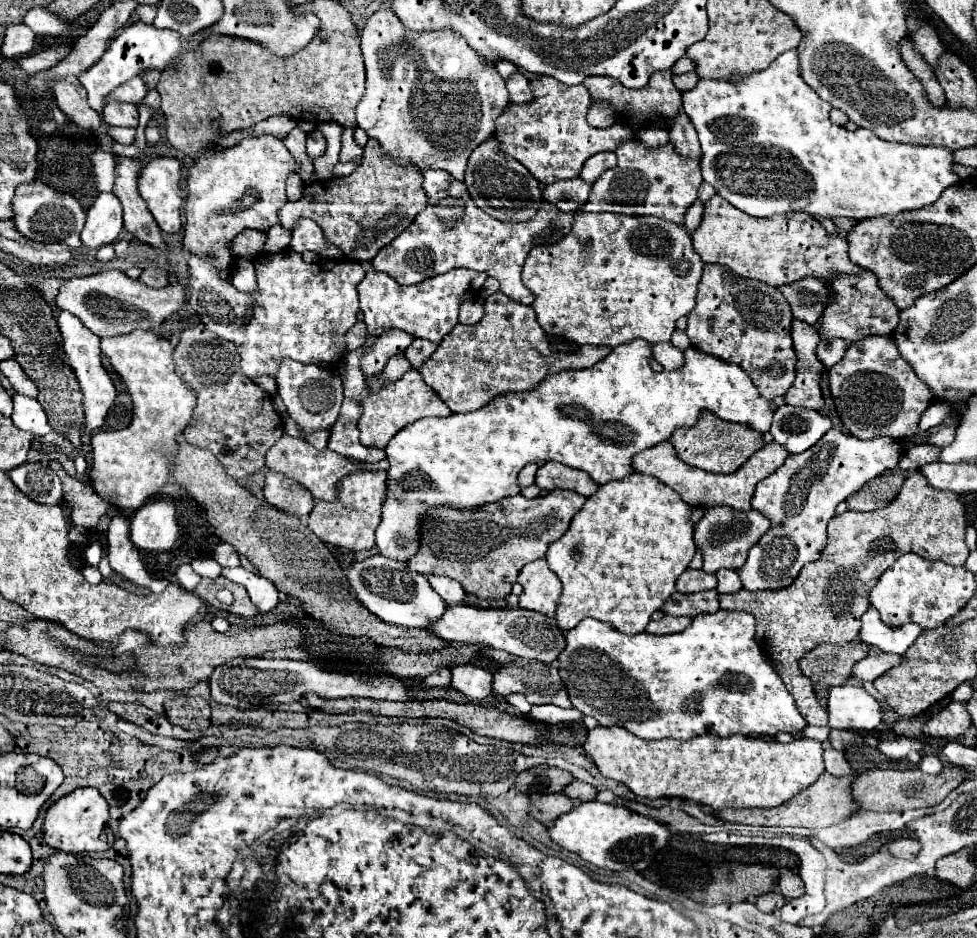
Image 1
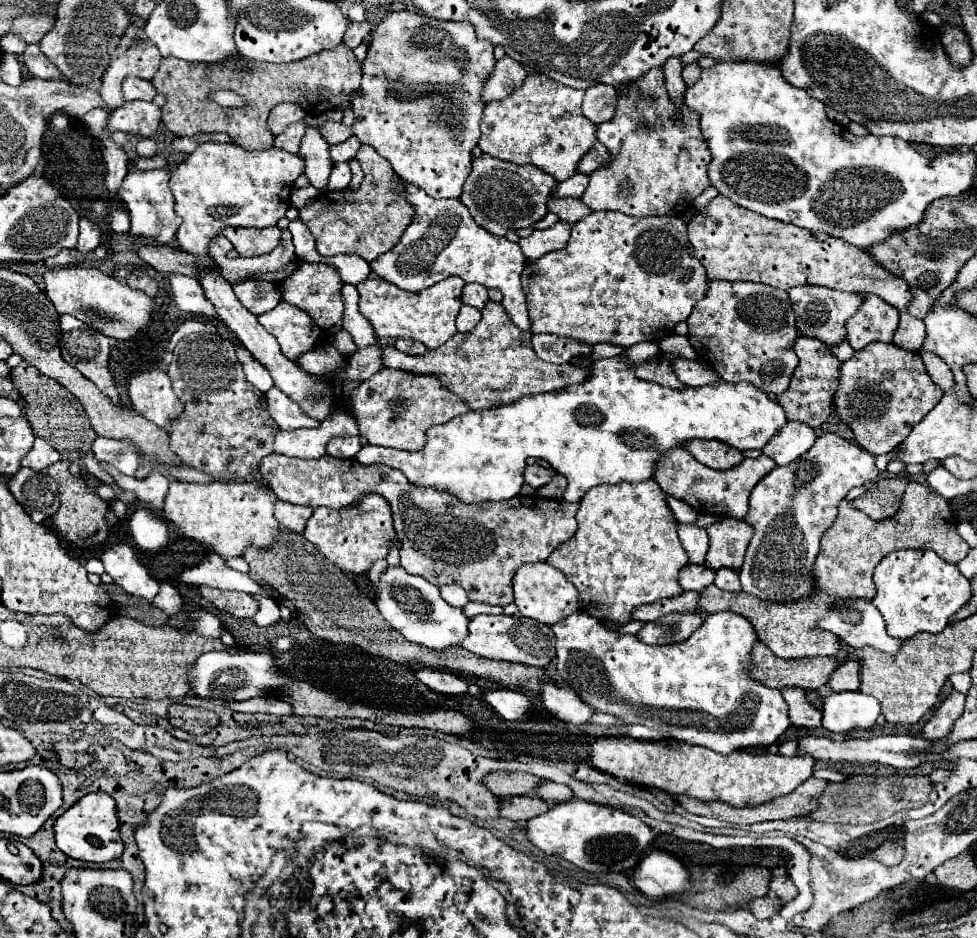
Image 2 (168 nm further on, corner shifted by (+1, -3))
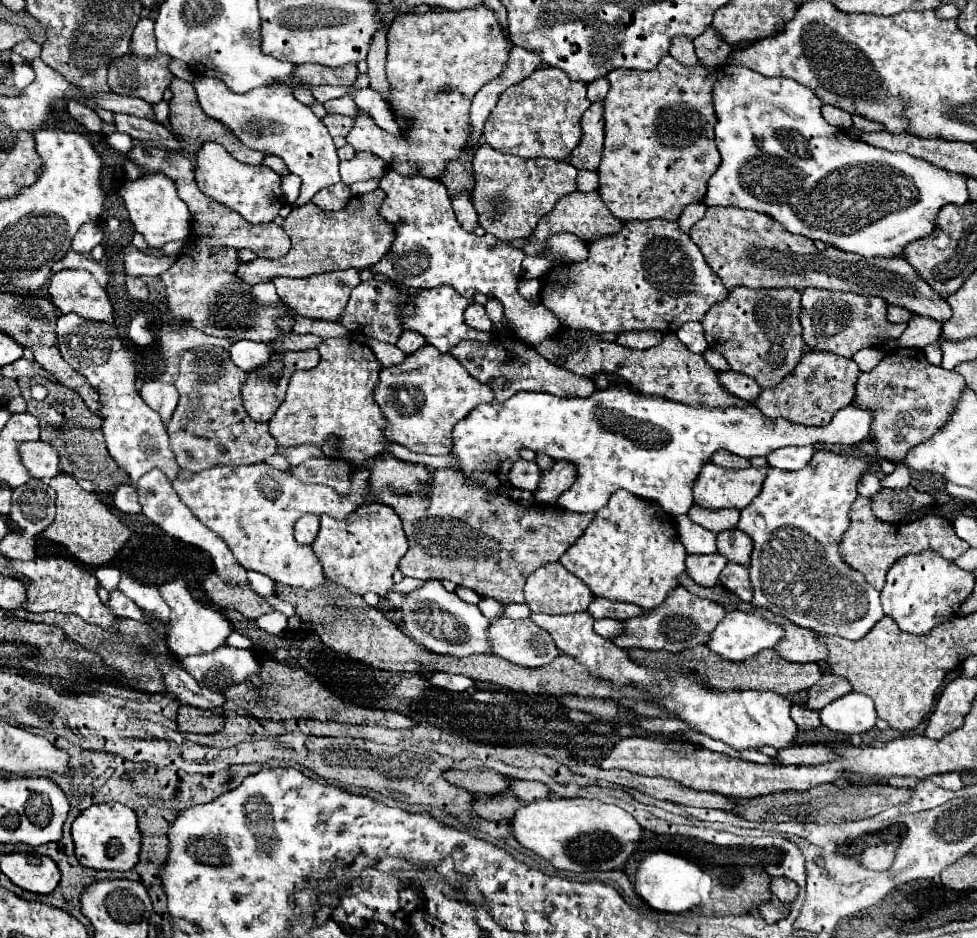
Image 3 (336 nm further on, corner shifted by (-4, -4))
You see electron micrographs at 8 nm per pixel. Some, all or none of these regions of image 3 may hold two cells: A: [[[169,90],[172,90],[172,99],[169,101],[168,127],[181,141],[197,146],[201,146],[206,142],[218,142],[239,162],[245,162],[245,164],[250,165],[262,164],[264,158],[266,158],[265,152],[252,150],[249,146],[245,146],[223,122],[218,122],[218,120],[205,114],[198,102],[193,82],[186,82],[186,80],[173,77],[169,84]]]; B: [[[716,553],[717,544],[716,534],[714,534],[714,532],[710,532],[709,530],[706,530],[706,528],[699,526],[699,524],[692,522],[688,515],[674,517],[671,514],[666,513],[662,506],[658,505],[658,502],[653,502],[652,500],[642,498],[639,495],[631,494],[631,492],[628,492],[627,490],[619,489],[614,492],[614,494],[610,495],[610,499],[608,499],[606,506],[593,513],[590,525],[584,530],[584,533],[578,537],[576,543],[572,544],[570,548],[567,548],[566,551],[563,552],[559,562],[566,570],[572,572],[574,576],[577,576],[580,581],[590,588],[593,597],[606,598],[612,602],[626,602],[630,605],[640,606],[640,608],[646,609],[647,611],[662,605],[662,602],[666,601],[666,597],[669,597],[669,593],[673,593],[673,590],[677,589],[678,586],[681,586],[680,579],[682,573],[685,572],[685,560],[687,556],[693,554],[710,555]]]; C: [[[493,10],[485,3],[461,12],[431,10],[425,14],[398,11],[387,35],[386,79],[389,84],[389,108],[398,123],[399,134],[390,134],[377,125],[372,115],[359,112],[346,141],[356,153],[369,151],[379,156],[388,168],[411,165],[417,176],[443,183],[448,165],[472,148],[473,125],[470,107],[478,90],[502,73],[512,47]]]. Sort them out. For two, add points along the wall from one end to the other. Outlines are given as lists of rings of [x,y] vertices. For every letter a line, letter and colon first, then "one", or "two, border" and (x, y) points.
A: one
B: two, border (676, 517), (677, 537), (688, 555)
C: one

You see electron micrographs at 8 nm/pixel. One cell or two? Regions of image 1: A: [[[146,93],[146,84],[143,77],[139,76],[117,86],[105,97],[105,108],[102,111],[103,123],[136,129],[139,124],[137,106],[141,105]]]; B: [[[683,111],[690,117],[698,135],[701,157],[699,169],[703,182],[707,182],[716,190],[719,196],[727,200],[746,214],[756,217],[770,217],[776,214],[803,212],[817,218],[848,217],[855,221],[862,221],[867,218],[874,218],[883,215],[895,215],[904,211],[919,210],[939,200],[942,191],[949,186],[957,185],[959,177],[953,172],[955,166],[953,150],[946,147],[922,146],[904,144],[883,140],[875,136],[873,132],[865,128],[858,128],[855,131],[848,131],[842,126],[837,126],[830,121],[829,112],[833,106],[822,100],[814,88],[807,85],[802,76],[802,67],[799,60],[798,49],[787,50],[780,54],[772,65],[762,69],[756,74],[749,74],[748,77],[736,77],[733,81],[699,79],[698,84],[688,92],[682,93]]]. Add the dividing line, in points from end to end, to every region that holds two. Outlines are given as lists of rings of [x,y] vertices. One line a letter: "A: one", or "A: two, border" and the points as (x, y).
A: two, border (105, 105), (112, 100), (137, 105)
B: one

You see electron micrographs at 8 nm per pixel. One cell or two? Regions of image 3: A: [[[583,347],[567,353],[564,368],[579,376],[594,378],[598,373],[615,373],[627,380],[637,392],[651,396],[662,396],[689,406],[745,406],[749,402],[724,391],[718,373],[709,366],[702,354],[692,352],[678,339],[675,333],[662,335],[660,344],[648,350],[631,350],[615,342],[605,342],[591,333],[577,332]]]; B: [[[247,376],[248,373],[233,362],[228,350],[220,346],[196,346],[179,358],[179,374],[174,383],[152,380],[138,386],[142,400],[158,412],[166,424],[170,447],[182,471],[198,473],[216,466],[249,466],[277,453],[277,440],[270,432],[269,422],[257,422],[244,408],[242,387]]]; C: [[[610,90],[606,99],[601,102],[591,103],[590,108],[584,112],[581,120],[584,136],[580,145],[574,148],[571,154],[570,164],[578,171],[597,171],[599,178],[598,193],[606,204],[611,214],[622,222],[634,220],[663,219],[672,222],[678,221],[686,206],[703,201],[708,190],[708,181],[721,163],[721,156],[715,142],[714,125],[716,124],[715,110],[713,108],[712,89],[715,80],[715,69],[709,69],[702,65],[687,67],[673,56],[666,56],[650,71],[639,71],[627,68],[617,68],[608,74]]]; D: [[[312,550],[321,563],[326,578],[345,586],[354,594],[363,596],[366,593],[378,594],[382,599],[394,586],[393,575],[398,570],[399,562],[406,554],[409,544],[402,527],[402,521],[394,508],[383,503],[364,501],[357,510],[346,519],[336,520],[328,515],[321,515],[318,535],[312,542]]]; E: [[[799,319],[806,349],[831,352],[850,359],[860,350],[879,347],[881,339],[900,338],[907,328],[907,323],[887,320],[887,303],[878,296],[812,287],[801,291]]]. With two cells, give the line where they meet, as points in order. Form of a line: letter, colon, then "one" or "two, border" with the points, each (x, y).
A: one
B: two, border (174, 383), (173, 385), (178, 394), (178, 401), (175, 410), (166, 424)
C: two, border (603, 101), (604, 138), (597, 170)
D: one
E: one

